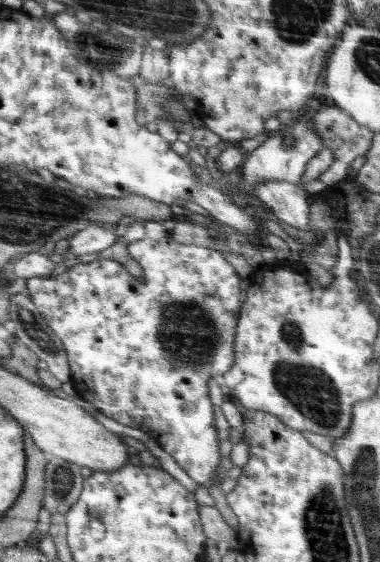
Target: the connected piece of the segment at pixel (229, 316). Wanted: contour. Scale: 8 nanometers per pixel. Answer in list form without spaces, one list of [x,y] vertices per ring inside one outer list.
[[[170,236],[160,240],[144,237],[142,240],[129,243],[127,250],[129,250],[131,258],[141,265],[141,270],[143,270],[141,280],[129,274],[125,266],[119,262],[99,258],[89,262],[89,264],[77,264],[60,276],[29,278],[26,280],[26,288],[23,292],[30,296],[36,309],[47,321],[53,333],[65,345],[64,347],[69,353],[67,358],[69,359],[69,367],[71,367],[70,383],[77,391],[77,396],[94,404],[105,416],[113,418],[121,424],[148,432],[167,454],[173,456],[175,462],[187,472],[193,481],[197,482],[199,486],[209,488],[208,486],[212,484],[210,481],[217,475],[217,465],[221,461],[221,454],[219,454],[219,436],[215,427],[213,404],[209,398],[207,384],[211,378],[220,380],[221,376],[233,366],[233,360],[235,360],[234,345],[242,307],[240,277],[219,251],[193,244],[182,244],[172,240]]]

